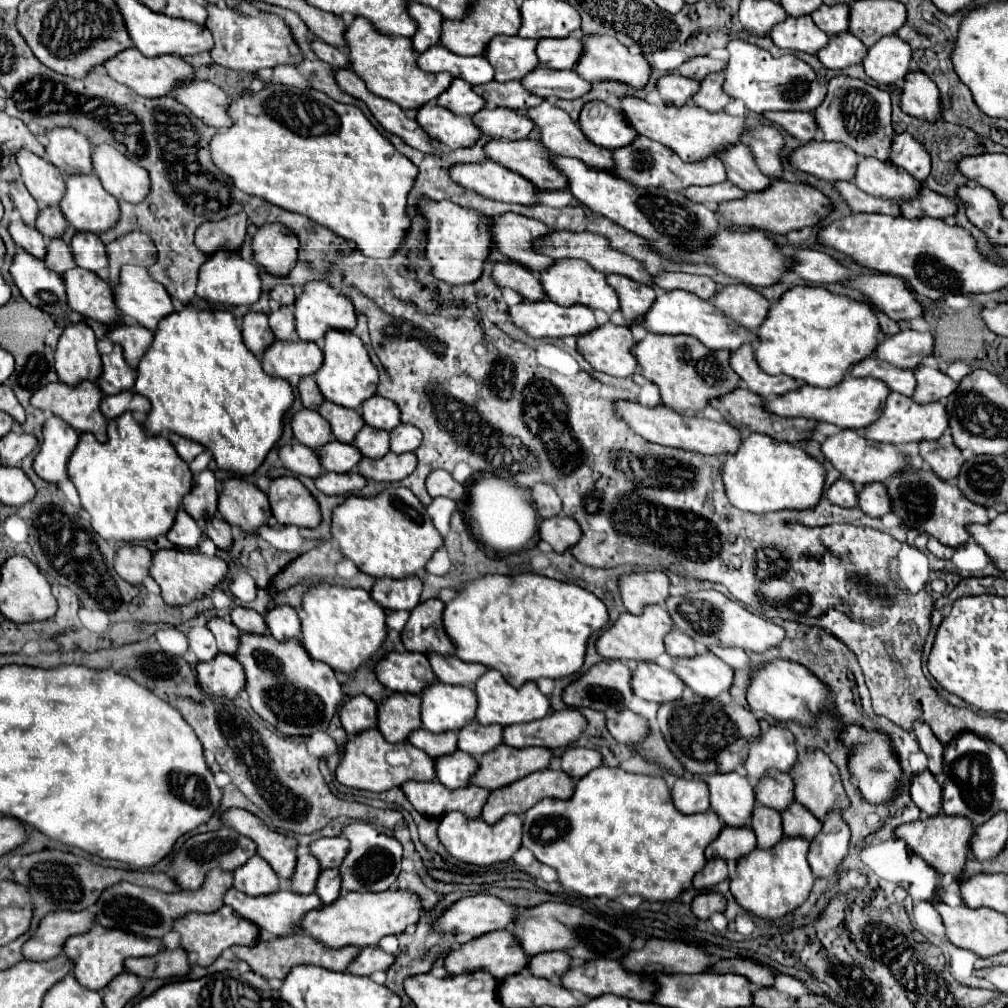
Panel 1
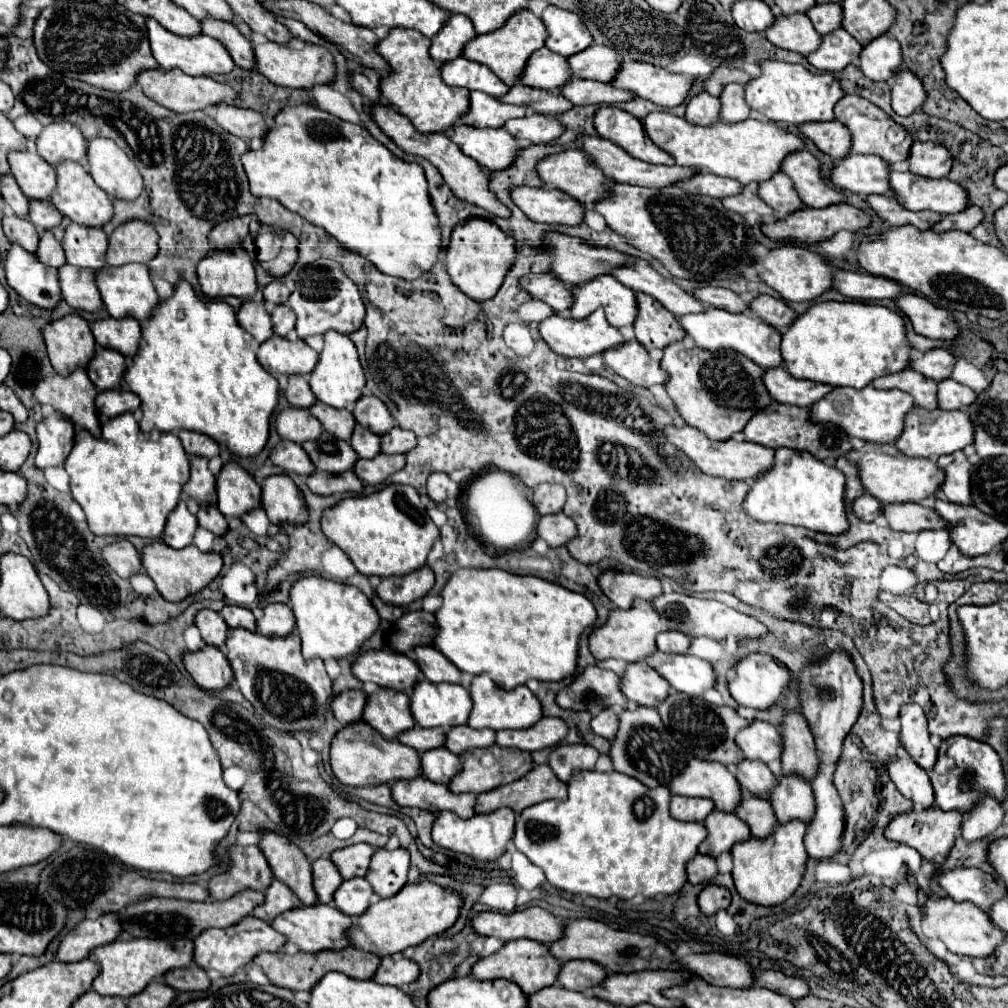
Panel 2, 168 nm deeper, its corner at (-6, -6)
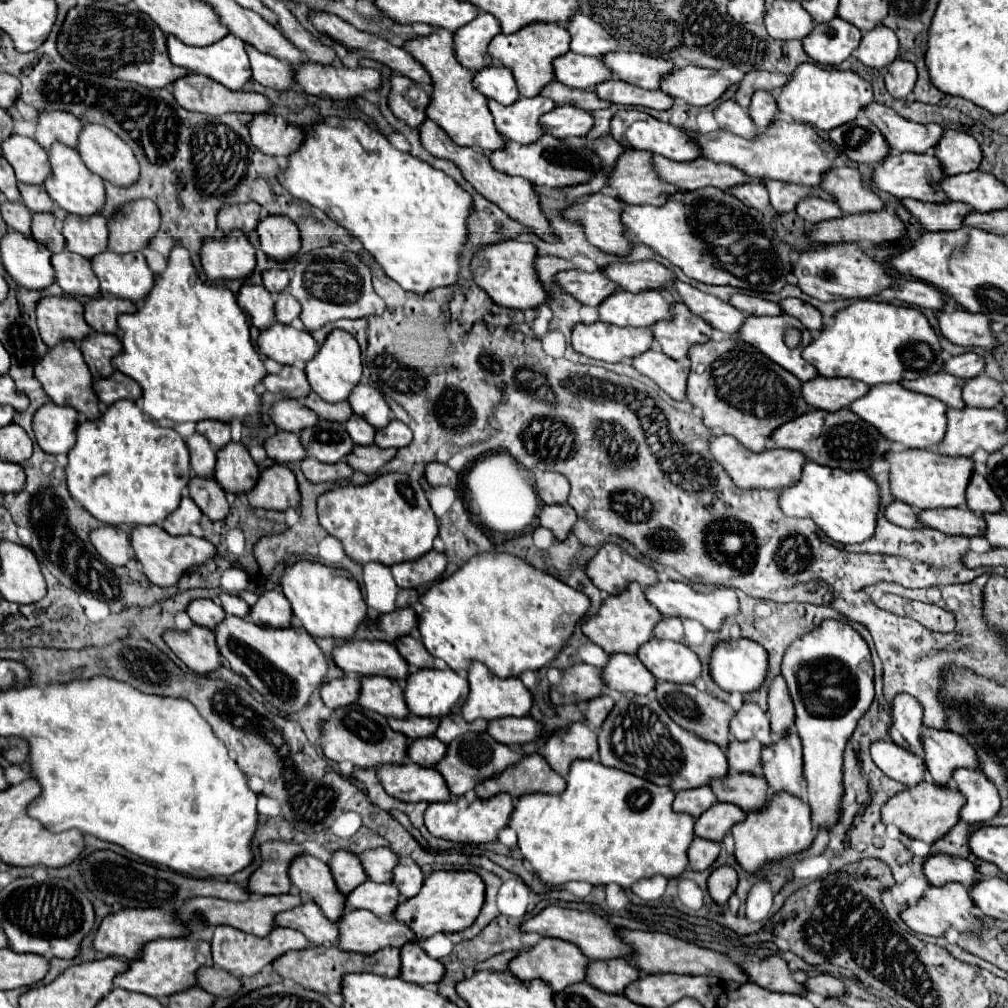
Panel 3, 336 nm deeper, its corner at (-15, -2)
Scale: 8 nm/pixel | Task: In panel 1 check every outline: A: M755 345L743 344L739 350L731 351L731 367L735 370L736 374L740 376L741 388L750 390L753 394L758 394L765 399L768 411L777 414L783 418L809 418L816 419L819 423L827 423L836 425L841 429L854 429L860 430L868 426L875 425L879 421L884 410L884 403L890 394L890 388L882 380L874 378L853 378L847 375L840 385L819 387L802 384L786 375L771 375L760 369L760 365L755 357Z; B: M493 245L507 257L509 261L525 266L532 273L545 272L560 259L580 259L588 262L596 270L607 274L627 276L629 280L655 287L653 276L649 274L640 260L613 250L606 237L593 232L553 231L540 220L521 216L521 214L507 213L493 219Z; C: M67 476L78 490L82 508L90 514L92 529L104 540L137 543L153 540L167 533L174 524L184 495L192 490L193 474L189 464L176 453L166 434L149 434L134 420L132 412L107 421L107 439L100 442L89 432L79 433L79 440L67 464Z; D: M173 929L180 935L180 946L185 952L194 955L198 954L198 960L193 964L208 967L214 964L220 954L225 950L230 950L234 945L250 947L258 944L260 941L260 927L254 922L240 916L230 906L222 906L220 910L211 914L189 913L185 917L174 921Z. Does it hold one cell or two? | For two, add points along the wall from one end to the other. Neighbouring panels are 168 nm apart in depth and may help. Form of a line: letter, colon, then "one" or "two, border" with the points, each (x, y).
A: two, border (802, 384), (796, 389), (779, 396), (765, 399)
B: two, border (553, 233), (539, 238), (534, 243), (534, 248), (549, 255), (556, 261)
C: one
D: one

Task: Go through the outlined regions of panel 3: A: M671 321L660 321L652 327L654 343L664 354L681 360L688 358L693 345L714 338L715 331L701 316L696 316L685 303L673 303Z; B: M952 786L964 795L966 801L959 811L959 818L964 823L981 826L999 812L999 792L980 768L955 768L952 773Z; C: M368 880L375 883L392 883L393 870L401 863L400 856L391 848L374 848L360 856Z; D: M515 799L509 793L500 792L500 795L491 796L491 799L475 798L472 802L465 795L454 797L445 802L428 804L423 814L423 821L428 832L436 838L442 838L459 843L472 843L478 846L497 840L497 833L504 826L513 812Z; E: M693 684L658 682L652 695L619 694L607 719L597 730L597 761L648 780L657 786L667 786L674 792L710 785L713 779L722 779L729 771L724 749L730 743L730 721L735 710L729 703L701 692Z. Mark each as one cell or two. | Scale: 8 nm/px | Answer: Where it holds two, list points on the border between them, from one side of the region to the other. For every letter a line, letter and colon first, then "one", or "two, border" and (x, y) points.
A: one
B: one
C: one
D: one
E: two, border (654, 694), (658, 704), (681, 727), (715, 743), (723, 749)

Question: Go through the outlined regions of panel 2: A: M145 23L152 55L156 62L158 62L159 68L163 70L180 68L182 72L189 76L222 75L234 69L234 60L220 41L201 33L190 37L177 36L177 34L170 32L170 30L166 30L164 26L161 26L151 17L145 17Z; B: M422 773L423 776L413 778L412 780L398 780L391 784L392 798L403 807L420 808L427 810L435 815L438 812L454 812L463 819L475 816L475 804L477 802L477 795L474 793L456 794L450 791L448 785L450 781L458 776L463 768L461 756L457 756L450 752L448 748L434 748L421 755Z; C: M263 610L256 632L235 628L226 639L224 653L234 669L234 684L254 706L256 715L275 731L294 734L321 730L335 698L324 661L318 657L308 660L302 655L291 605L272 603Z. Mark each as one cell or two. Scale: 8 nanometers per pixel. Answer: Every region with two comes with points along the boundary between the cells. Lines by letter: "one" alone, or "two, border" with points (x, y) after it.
A: one
B: two, border (422, 776), (435, 781), (447, 786)
C: two, border (296, 630), (283, 636), (268, 636), (256, 631)

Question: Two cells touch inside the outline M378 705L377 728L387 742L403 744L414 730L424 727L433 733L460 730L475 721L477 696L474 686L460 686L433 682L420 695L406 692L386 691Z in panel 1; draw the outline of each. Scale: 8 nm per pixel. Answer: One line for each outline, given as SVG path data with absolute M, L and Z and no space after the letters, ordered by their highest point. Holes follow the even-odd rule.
M433 682L419 695L421 727L433 733L460 730L475 721L477 696L474 686Z
M386 691L381 702L377 703L377 728L387 742L391 742L392 745L402 745L407 741L407 736L411 732L421 728L420 704L420 698L417 694Z

